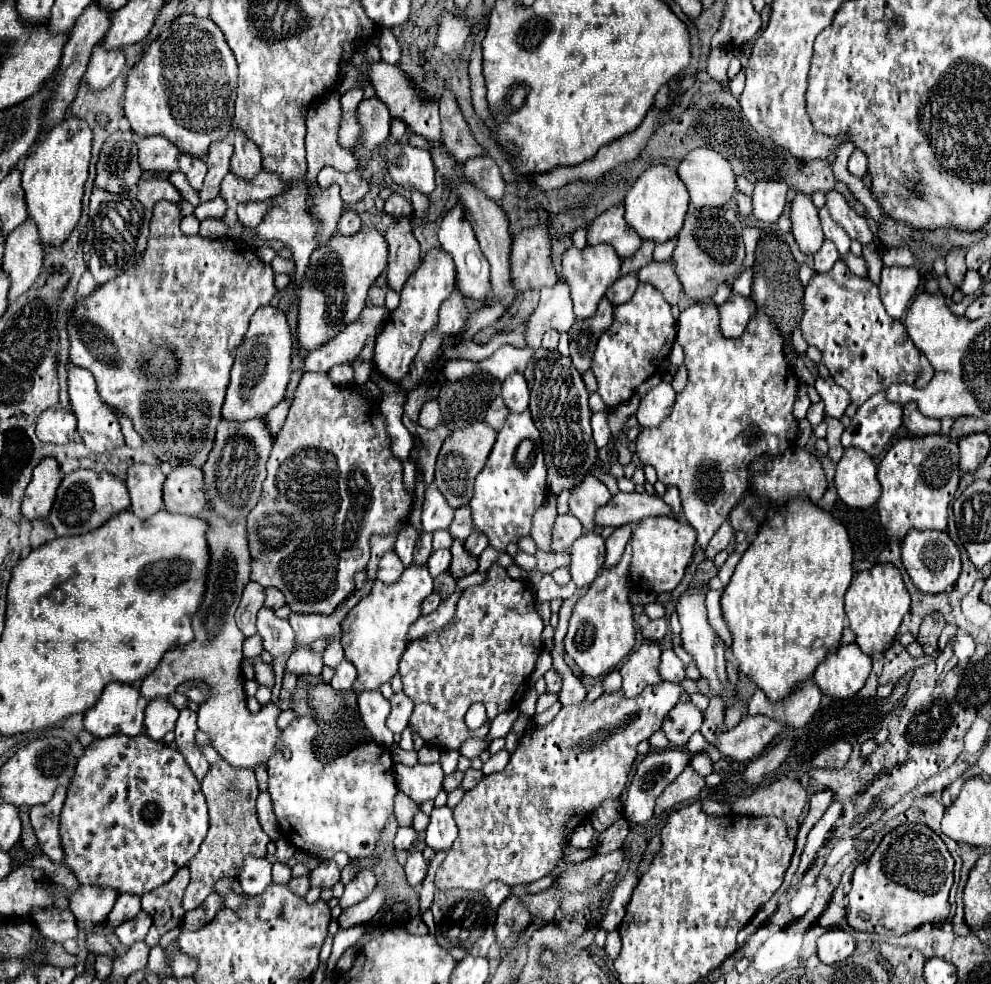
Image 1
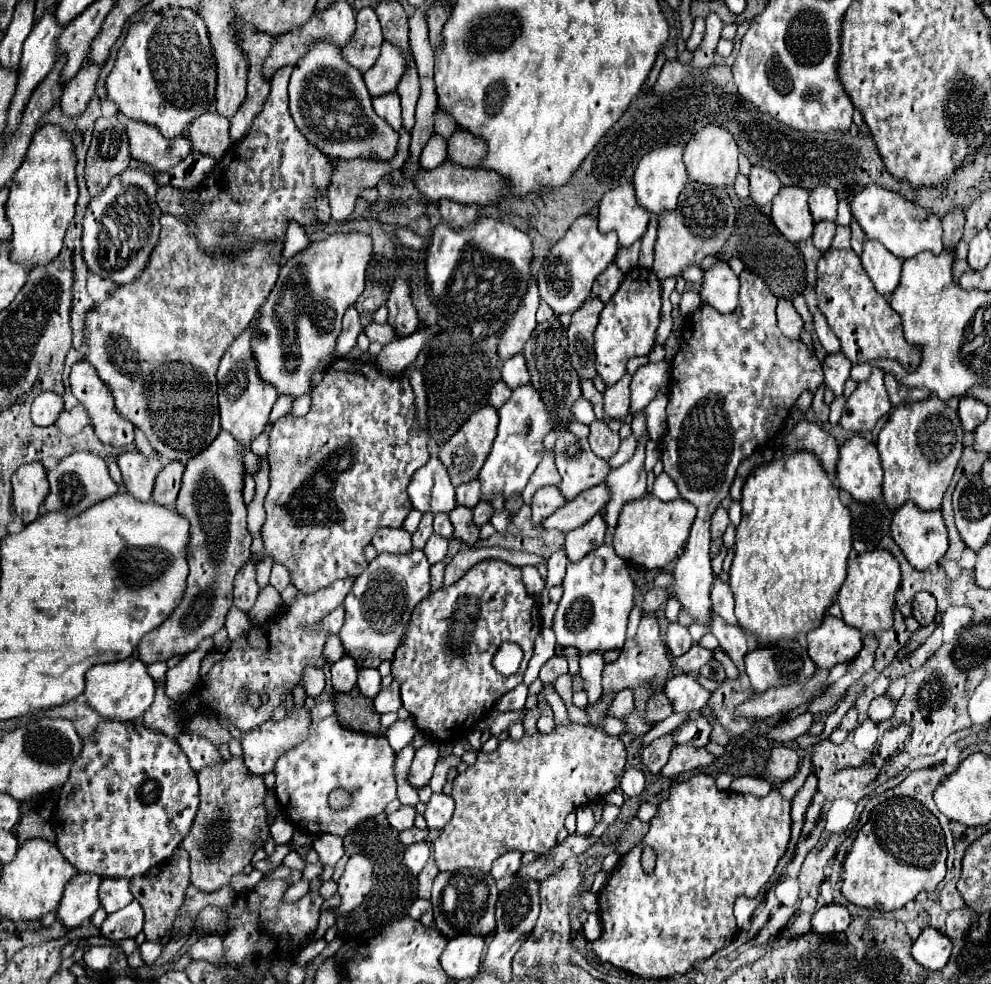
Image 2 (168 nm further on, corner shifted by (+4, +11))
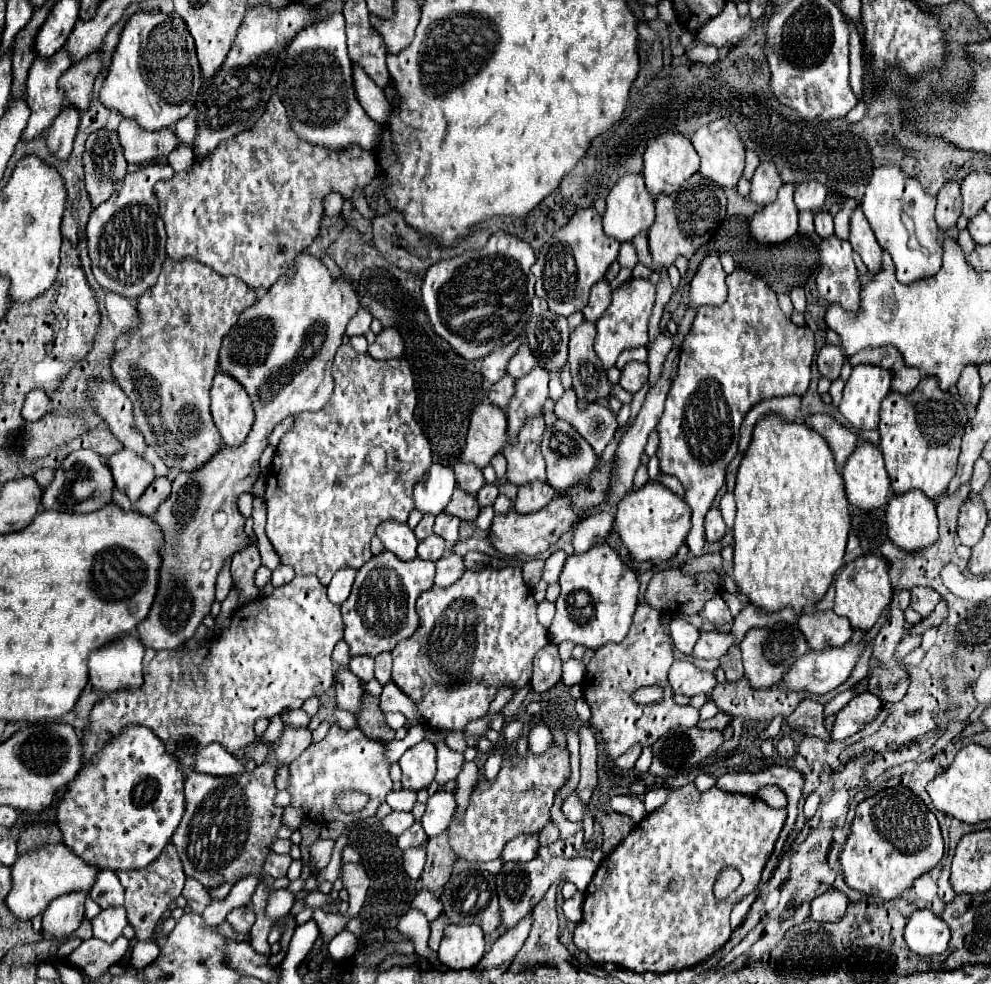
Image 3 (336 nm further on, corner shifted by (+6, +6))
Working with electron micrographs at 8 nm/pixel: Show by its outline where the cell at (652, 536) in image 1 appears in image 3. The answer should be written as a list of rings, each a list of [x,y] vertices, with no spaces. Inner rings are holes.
[[[648,482],[642,490],[634,490],[622,498],[616,512],[616,528],[636,562],[666,562],[674,558],[684,544],[686,534],[690,532],[690,516],[692,510],[680,496],[658,482]]]

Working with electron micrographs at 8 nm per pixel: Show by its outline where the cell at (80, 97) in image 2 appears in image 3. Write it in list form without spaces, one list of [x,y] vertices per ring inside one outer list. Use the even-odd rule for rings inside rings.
[[[64,104],[60,114],[54,118],[52,126],[46,130],[46,140],[48,140],[50,152],[54,152],[62,160],[66,160],[72,152],[78,122],[80,122],[78,108]]]

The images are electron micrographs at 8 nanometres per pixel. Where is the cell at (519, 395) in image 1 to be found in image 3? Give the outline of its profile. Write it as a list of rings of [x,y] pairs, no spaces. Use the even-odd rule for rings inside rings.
[[[522,344],[522,346],[518,348],[518,352],[514,354],[514,358],[508,362],[506,374],[512,376],[514,380],[520,380],[520,378],[526,376],[534,366],[536,366],[536,362],[534,362],[534,356],[530,354],[530,348],[528,348],[526,344]]]

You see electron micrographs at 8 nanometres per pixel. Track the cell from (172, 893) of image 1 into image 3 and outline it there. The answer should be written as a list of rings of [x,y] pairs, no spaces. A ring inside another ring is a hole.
[[[172,844],[166,846],[166,850],[162,850],[162,854],[150,866],[146,866],[146,870],[118,872],[118,878],[126,890],[124,908],[128,912],[130,926],[134,926],[134,930],[136,930],[136,938],[142,942],[152,940],[152,934],[154,934],[158,920],[176,902],[176,898],[180,896],[184,882],[186,882],[186,874],[182,870],[182,862],[178,858],[176,848]]]

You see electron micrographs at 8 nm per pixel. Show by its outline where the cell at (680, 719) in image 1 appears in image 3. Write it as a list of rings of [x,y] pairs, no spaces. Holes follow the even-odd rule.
[[[676,660],[668,674],[670,686],[674,694],[696,696],[696,694],[710,694],[716,686],[716,678],[710,672],[696,668],[690,660]]]

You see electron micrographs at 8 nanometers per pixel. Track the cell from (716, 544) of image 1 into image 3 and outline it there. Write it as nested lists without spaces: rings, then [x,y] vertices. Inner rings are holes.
[[[710,508],[706,514],[706,540],[718,542],[726,532],[726,524],[722,520],[722,514],[718,508]]]

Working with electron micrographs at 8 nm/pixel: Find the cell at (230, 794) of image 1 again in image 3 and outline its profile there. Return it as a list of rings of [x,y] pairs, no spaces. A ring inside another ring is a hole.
[[[256,766],[252,772],[240,772],[234,776],[208,776],[190,772],[184,784],[186,814],[172,838],[184,872],[188,878],[198,880],[204,888],[218,888],[230,882],[236,874],[256,874],[264,884],[272,884],[272,878],[264,878],[260,868],[266,856],[272,852],[272,840],[282,826],[282,808],[274,806],[276,786],[274,766]]]

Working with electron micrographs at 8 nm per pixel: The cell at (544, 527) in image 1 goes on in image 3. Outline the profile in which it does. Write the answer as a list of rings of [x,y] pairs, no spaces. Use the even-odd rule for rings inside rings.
[[[534,418],[534,422],[530,422],[526,430],[522,430],[520,444],[504,454],[508,460],[508,480],[512,484],[524,486],[534,480],[546,480],[546,462],[540,452],[544,430],[544,420]]]

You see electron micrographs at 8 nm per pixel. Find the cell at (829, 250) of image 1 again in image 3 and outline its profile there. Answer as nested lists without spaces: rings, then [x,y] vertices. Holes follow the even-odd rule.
[[[822,212],[822,214],[816,214],[814,216],[814,224],[816,224],[816,232],[820,238],[830,238],[834,236],[834,220],[828,212]]]

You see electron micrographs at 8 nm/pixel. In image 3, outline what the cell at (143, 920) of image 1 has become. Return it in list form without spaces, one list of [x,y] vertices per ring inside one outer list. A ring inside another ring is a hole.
[[[124,908],[102,910],[102,912],[92,920],[92,926],[94,926],[94,938],[112,944],[116,938],[122,936],[122,930],[128,926],[126,910],[124,910]]]

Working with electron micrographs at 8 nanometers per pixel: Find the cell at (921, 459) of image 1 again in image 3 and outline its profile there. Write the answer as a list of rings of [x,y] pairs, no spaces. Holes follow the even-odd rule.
[[[924,378],[914,394],[888,394],[880,408],[880,450],[886,460],[886,470],[894,494],[922,490],[930,500],[936,500],[954,478],[956,460],[964,426],[968,422],[966,408],[950,392],[938,390],[938,382]]]

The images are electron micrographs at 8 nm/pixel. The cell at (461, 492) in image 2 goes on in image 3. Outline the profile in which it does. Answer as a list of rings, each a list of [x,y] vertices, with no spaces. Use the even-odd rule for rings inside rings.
[[[458,462],[454,466],[454,474],[456,474],[456,484],[460,490],[464,490],[466,494],[470,496],[476,496],[478,490],[486,484],[484,478],[482,478],[482,470],[478,470],[476,466],[470,466],[470,464],[464,464],[464,462]]]

